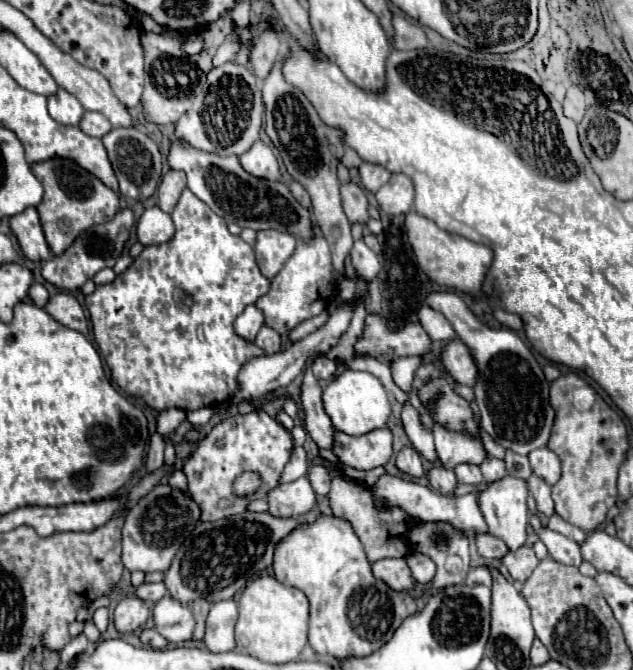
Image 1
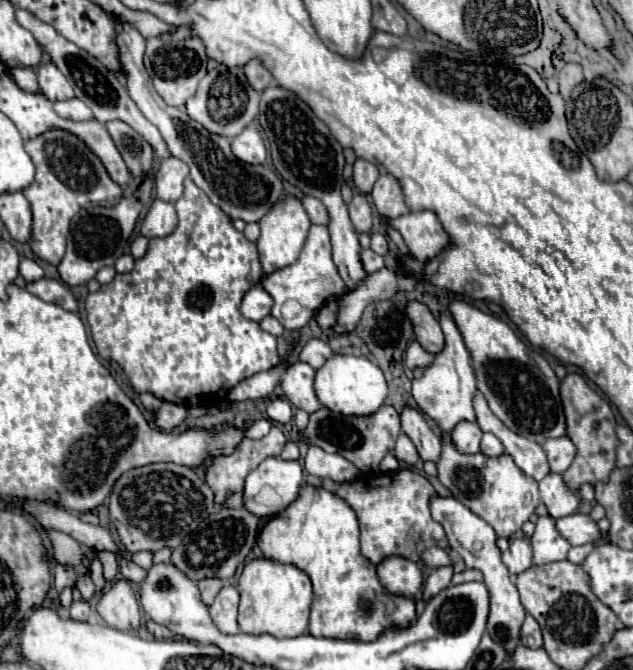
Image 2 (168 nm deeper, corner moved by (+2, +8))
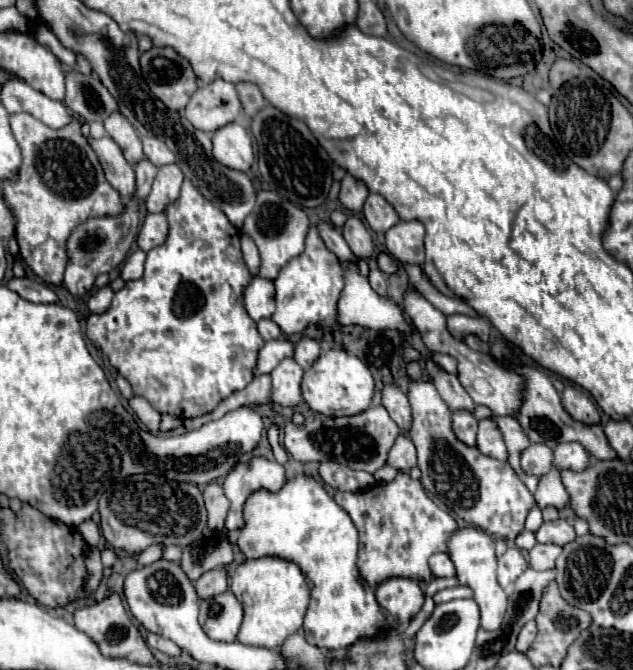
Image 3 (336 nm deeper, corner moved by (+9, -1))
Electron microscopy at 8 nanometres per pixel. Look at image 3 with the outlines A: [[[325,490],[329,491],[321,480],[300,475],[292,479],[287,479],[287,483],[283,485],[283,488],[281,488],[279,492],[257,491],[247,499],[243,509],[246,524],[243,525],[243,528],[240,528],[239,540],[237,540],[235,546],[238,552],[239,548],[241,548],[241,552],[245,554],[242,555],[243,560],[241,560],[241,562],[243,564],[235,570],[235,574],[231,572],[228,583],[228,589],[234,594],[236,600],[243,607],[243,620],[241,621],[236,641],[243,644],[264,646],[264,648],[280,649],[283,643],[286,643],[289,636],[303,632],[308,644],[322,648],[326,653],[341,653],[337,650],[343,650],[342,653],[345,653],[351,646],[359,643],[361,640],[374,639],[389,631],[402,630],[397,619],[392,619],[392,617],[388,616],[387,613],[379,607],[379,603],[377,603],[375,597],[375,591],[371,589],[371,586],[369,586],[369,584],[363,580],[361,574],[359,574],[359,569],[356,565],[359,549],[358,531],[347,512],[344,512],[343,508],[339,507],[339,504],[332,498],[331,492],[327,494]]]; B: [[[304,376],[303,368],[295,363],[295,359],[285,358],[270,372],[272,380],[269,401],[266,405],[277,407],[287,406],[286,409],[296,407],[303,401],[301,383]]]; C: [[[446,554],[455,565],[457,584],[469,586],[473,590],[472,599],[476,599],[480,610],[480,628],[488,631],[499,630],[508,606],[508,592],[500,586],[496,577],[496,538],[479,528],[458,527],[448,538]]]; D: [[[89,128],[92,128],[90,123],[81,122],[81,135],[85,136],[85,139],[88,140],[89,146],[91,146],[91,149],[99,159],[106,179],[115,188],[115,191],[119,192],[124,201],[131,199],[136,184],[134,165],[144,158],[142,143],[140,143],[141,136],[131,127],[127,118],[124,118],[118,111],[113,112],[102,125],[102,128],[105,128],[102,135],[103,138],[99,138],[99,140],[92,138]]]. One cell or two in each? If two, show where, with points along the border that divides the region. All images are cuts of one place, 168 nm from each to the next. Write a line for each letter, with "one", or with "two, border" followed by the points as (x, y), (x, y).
A: two, border (243, 559), (278, 557), (292, 561), (298, 567), (309, 588), (302, 631)
B: one
C: one
D: two, border (104, 134), (107, 134), (114, 141), (122, 152), (123, 157), (133, 165)

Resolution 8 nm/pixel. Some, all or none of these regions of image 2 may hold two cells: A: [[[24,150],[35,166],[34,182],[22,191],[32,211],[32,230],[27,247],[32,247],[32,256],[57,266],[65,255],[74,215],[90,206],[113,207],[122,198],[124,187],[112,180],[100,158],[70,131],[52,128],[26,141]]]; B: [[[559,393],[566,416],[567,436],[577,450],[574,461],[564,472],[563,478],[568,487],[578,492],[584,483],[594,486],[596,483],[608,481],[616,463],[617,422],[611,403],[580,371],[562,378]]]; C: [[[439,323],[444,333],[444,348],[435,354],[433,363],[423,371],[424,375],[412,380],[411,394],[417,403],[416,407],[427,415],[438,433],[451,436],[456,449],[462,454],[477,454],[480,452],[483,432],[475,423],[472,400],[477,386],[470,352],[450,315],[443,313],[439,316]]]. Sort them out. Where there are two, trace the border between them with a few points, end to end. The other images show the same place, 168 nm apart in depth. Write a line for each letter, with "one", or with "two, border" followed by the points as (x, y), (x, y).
A: one
B: one
C: two, border (474, 421), (462, 419), (447, 434)

